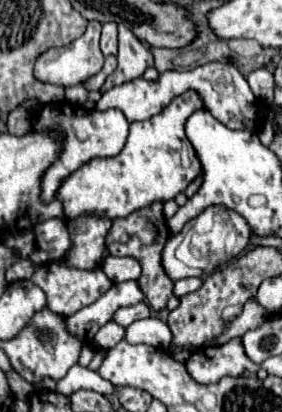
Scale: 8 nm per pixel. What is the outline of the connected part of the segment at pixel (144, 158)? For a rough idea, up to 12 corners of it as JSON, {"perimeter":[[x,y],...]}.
{"perimeter":[[182,116],[132,122],[118,156],[60,182],[64,218],[114,220],[168,202],[200,174],[180,164]]}

